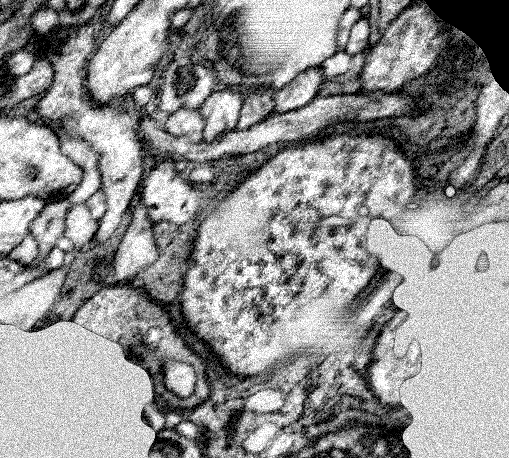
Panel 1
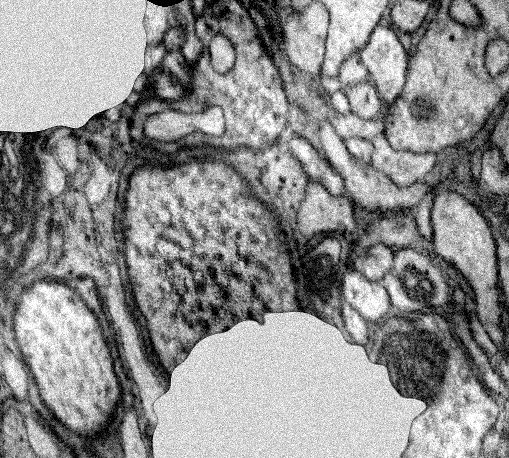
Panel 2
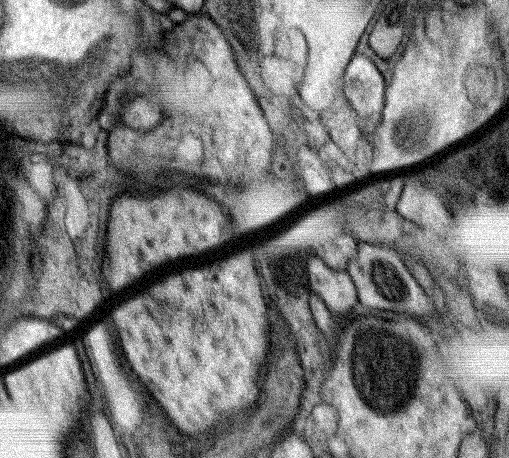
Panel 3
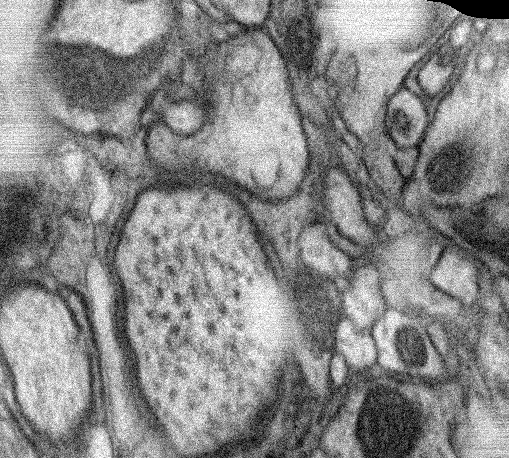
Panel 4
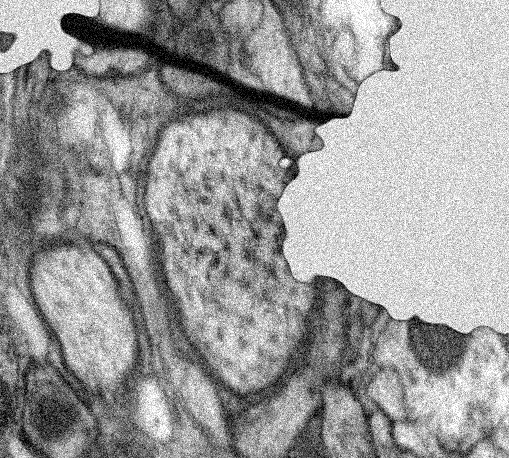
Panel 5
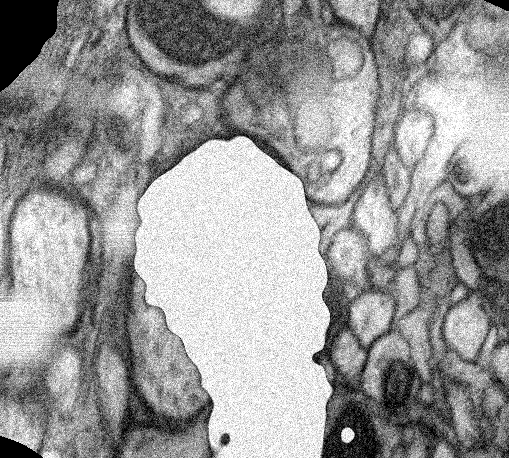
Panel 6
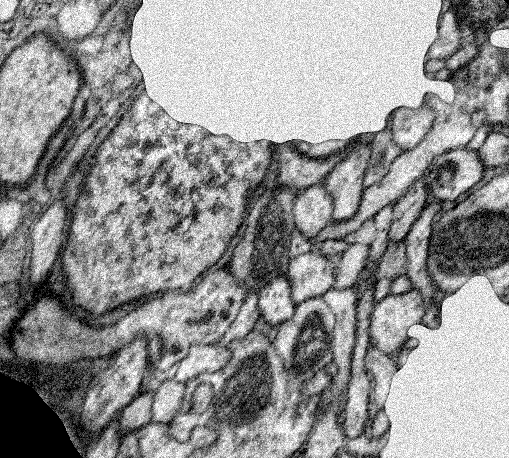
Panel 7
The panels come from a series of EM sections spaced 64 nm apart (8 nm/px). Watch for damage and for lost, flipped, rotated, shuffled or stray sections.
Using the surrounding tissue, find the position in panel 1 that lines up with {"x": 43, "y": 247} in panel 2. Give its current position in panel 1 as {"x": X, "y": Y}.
{"x": 346, "y": 418}

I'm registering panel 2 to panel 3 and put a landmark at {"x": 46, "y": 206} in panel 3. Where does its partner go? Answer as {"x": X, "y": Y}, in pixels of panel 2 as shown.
{"x": 68, "y": 177}

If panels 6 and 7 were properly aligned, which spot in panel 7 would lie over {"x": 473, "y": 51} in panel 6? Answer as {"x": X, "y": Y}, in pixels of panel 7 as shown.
{"x": 496, "y": 64}

